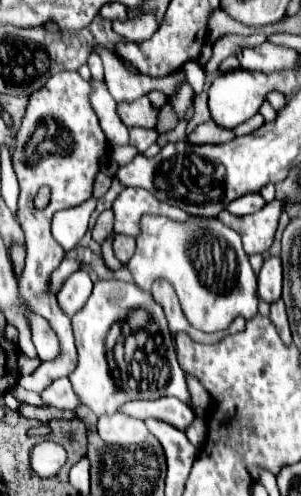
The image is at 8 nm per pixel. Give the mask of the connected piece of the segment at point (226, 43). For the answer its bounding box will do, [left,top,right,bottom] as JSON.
[204,34,266,72]

